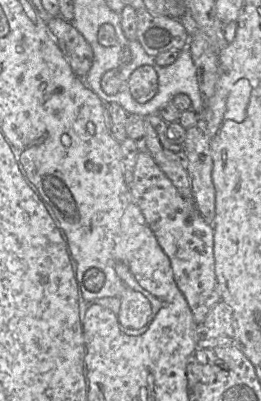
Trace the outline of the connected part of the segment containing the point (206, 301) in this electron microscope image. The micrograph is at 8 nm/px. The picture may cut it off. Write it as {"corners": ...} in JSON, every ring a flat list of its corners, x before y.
{"corners":[[140,150,130,184,132,198,170,261,174,280,185,297,195,323,204,321,212,307,221,301,215,275,214,230,205,221,194,200,187,201,146,150]]}

